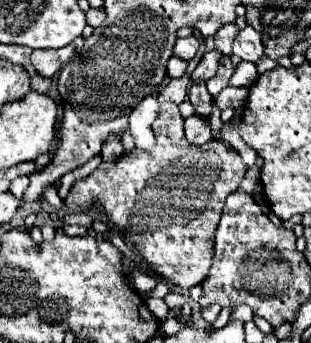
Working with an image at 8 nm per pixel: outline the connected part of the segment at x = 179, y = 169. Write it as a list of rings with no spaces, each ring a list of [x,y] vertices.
[[[163,102],[159,106],[157,120],[153,122],[153,134],[157,140],[153,150],[125,150],[119,160],[101,162],[87,178],[77,180],[65,198],[65,206],[69,212],[85,212],[93,206],[101,206],[101,212],[105,212],[109,222],[135,246],[141,256],[141,264],[147,264],[157,276],[177,284],[179,288],[189,290],[191,286],[201,284],[209,272],[215,230],[225,198],[239,188],[247,166],[235,150],[225,150],[221,144],[217,144],[215,152],[203,152],[203,148],[187,144],[183,134],[183,116],[173,102]]]

